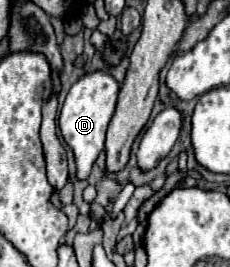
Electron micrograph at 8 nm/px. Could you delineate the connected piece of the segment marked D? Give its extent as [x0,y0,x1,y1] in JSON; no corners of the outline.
[60,70,120,180]

